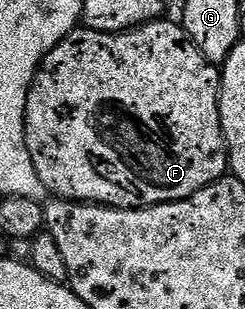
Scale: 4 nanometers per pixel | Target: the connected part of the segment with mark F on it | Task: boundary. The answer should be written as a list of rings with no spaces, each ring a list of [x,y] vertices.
[[[170,18],[154,20],[128,32],[105,34],[97,30],[78,27],[39,63],[31,83],[25,106],[25,142],[29,158],[33,158],[33,170],[46,186],[52,197],[61,200],[76,200],[78,204],[104,204],[106,208],[151,208],[155,204],[174,204],[177,200],[189,198],[202,188],[208,188],[228,171],[227,143],[221,130],[219,113],[219,78],[221,72],[209,63],[201,50],[187,37],[182,23],[175,24]]]

